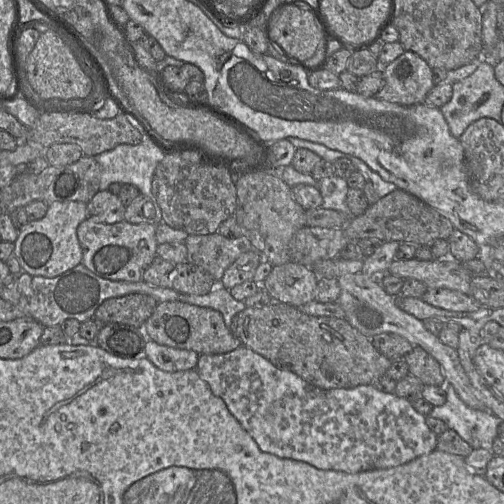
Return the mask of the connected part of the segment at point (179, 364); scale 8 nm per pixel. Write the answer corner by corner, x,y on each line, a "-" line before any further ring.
147,339
144,356
159,370
168,373
195,369
199,355
192,350
161,345

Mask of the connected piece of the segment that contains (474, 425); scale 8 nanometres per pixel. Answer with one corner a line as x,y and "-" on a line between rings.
444,384
446,402
434,406
428,416
443,420
447,427
455,430
473,449
492,450
498,426
503,422
488,410
467,406
450,384

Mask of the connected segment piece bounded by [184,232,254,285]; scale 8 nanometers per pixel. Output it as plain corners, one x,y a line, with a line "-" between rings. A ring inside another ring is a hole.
219,232
207,235
188,235
184,241
187,247
187,261
197,265
218,282
225,270
243,253
253,250
246,235
230,239

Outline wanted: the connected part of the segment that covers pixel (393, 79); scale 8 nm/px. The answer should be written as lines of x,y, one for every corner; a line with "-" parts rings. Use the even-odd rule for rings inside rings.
416,53
402,55
382,66
385,86
375,98
402,106
424,103
434,87
432,68

